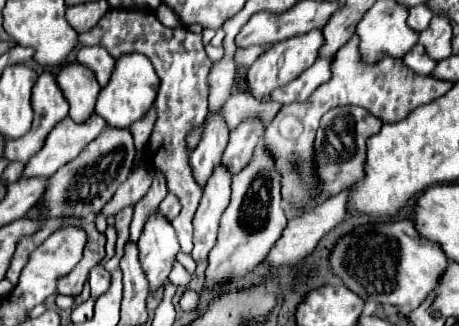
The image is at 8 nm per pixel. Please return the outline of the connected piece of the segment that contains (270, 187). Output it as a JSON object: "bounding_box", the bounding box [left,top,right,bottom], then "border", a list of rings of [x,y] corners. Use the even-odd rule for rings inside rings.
{"bounding_box":[207,142,287,282],"border":[[[263,142],[257,144],[251,162],[235,174],[231,204],[221,218],[219,238],[209,252],[207,280],[219,282],[225,278],[245,276],[255,264],[259,264],[275,242],[281,238],[287,226],[287,216],[281,198],[281,174],[275,168],[275,158]]]}

